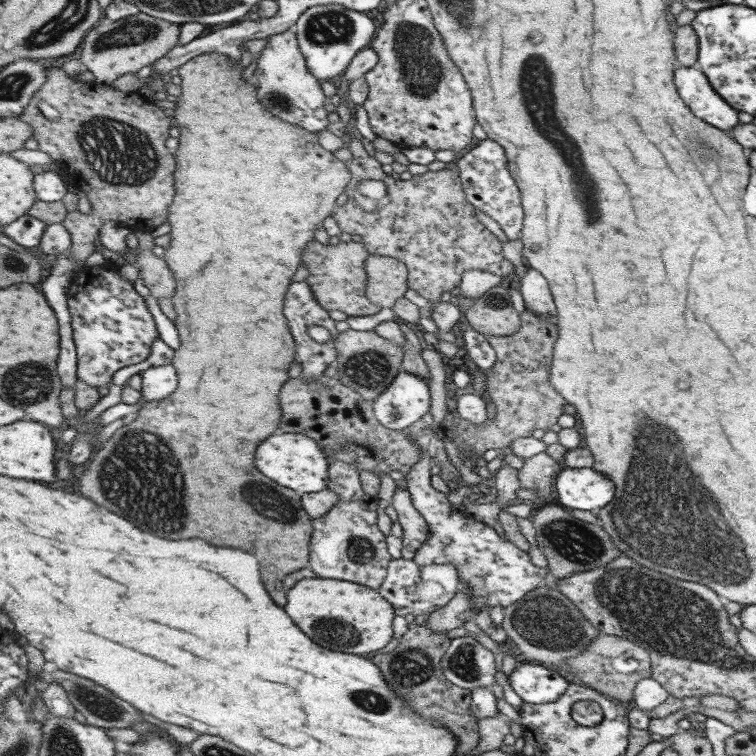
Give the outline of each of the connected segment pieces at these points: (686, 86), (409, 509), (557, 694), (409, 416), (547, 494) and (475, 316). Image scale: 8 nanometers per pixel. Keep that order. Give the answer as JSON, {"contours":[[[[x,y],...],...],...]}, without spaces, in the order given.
{"contours":[[[[678,66],[673,70],[673,84],[681,100],[697,117],[727,133],[738,123],[737,113],[714,92],[707,78],[695,66]]],[[[397,488],[392,506],[404,531],[401,537],[400,557],[414,560],[422,544],[431,536],[427,519],[415,508],[409,488]]],[[[528,662],[519,664],[513,670],[510,683],[525,702],[544,705],[563,697],[572,679],[563,678],[559,670],[551,666]]],[[[402,371],[391,386],[374,401],[376,418],[387,428],[406,431],[431,408],[429,384],[415,374]]],[[[542,452],[524,460],[524,465],[519,468],[521,488],[528,488],[537,494],[542,502],[551,498],[551,484],[553,478],[563,471],[558,460],[547,452]]],[[[485,292],[464,311],[470,328],[493,337],[509,337],[522,325],[519,312],[513,308],[510,300],[502,299],[499,294]]]]}

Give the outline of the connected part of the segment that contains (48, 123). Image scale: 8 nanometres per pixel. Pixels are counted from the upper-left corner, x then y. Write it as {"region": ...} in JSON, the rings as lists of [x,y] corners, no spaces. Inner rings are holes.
{"region":[[[51,67],[47,73],[49,80],[39,88],[33,101],[19,117],[33,125],[33,138],[38,141],[38,149],[64,166],[77,188],[83,190],[91,201],[91,214],[83,214],[77,209],[67,212],[67,218],[61,222],[71,232],[70,258],[84,263],[96,251],[105,221],[119,221],[149,232],[155,226],[168,222],[171,216],[169,209],[177,198],[176,155],[167,147],[167,140],[171,136],[169,128],[174,118],[165,116],[164,109],[155,106],[141,92],[126,93],[125,90],[115,90],[113,86],[95,81],[75,81],[62,67]]]}

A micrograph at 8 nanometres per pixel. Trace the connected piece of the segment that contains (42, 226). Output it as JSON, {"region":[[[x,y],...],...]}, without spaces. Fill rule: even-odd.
{"region":[[[27,214],[17,219],[13,224],[5,225],[1,232],[16,244],[36,250],[41,244],[43,233],[47,228],[46,222]]]}

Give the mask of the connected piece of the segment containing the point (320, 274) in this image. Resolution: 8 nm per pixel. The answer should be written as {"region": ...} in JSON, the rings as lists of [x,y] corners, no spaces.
{"region":[[[362,241],[339,242],[337,245],[309,242],[303,254],[303,267],[309,270],[305,281],[313,288],[315,298],[321,306],[327,310],[340,310],[348,316],[373,316],[381,310],[381,306],[368,297],[367,262],[371,255]]]}

